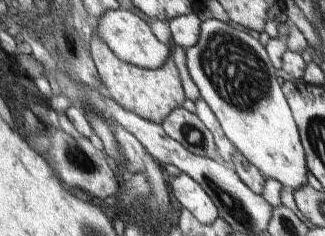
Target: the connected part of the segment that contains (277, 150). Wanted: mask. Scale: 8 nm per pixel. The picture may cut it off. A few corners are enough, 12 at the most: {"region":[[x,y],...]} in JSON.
{"region":[[218,19],[186,66],[225,137],[267,178],[308,185],[266,49]]}

